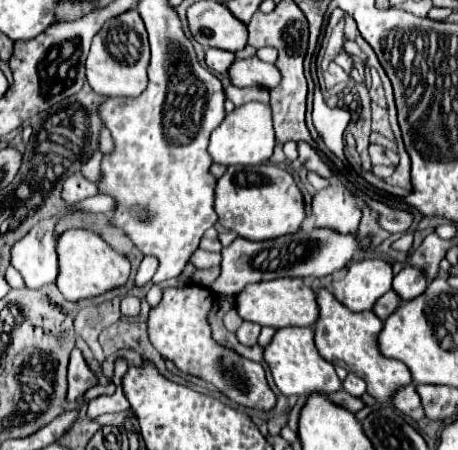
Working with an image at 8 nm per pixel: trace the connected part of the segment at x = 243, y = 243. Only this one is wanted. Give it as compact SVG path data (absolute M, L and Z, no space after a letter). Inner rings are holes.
M315 228L311 232L299 230L295 234L275 238L275 240L267 240L267 242L251 242L251 240L245 240L245 238L235 238L229 246L225 246L221 250L221 254L223 254L221 276L211 284L211 290L217 292L215 310L211 312L213 338L223 346L233 348L235 352L239 352L243 348L243 344L237 340L237 336L225 328L223 316L231 309L233 298L247 284L273 280L273 278L281 278L281 276L299 276L299 278L327 276L335 270L343 268L349 260L353 260L365 244L367 242L361 242L355 236L343 236L339 232L323 230L323 228Z

